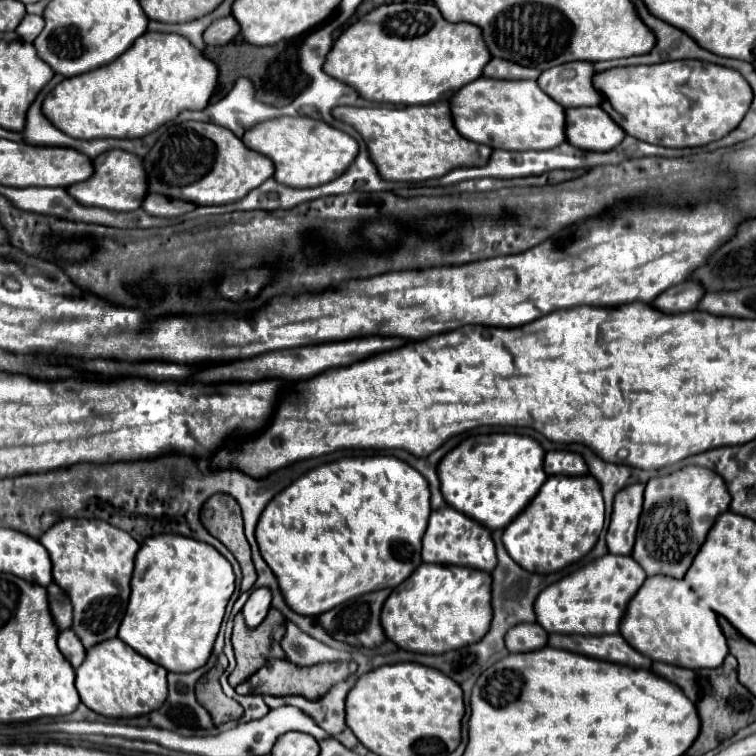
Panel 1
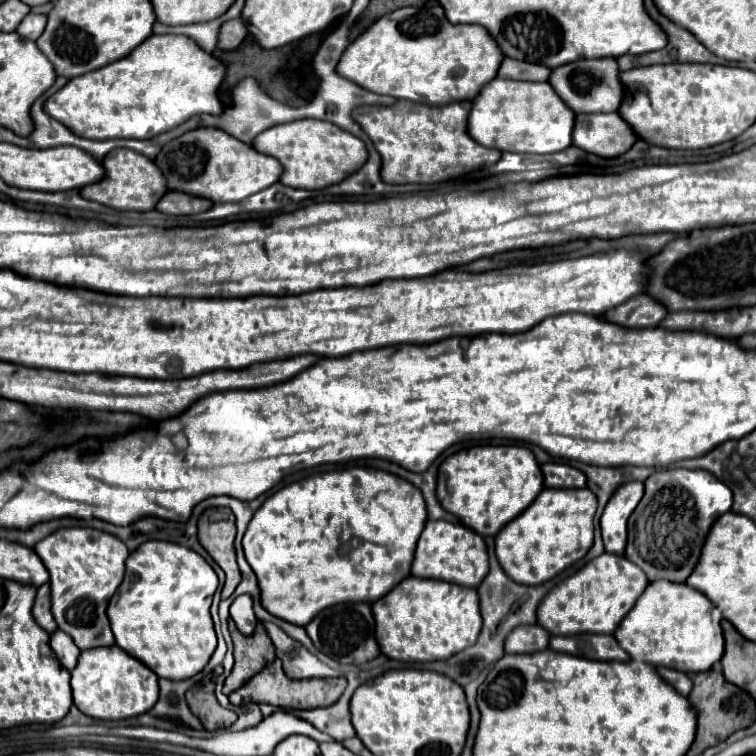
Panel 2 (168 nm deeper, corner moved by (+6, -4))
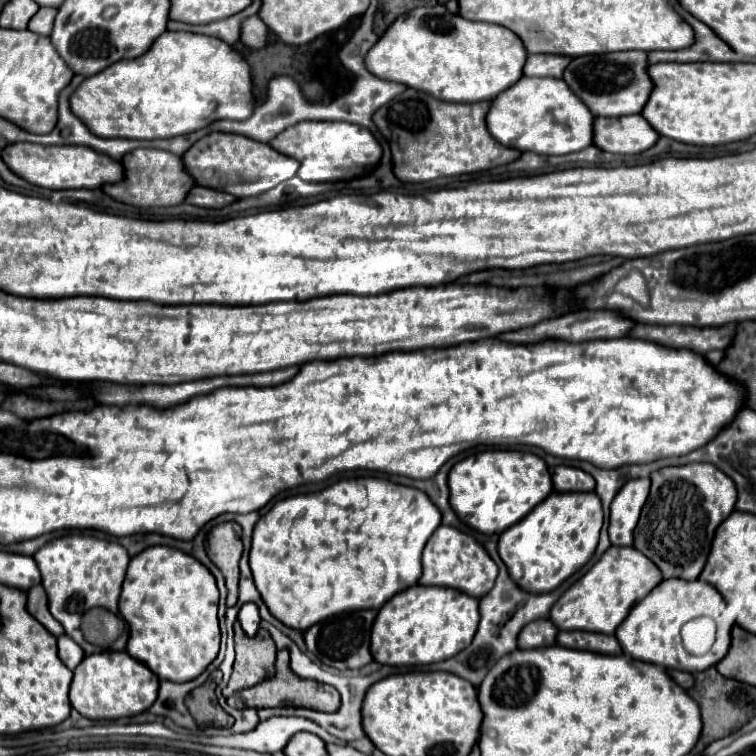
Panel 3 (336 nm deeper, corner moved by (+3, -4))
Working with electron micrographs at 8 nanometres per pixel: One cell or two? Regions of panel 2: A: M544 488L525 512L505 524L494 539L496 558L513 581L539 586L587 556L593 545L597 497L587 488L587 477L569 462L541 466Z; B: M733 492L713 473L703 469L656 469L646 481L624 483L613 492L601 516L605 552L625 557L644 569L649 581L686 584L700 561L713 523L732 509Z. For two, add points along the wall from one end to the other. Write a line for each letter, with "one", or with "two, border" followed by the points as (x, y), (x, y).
A: two, border (544, 488), (565, 488), (586, 488)
B: two, border (644, 483), (640, 501), (627, 520), (627, 537), (624, 553)

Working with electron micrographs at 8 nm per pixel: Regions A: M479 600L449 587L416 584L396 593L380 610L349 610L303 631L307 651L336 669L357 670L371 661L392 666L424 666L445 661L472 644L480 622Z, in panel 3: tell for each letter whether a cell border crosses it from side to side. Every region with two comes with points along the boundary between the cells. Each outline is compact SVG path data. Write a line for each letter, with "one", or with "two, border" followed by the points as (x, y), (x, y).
A: two, border (377, 610), (370, 630), (369, 648), (373, 659)

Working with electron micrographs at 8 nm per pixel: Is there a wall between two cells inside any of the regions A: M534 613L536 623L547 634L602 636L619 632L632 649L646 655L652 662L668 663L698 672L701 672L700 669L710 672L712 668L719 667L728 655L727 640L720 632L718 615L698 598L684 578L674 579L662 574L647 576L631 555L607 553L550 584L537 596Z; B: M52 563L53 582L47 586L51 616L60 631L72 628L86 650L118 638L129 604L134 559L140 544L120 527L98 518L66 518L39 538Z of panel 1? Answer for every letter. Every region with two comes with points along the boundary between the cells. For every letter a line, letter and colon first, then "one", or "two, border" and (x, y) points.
A: two, border (647, 576), (628, 602), (618, 624), (618, 631)
B: two, border (53, 582), (66, 594), (70, 601), (72, 627)

